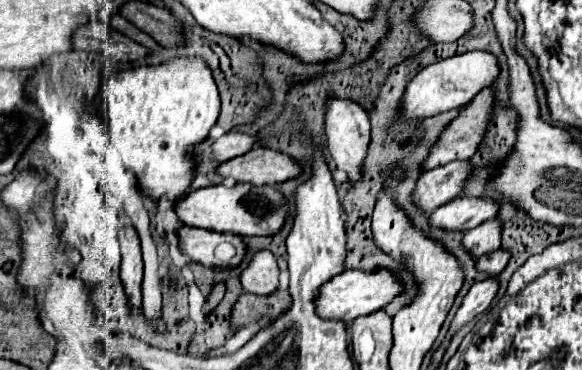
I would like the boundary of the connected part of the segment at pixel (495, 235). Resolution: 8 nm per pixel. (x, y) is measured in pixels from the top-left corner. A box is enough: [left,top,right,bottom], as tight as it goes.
[464,221,500,257]

